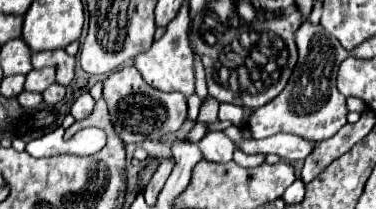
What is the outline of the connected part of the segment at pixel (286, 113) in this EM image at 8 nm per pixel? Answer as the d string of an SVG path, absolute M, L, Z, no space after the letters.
M309 20L303 22L303 26L297 30L295 40L299 48L299 62L291 74L291 82L287 82L279 98L273 98L267 106L261 106L249 118L251 136L255 140L279 132L289 132L305 140L321 142L337 134L337 130L347 124L347 104L335 86L335 74L349 52L345 52L343 46L339 46L337 38L327 34L321 24L315 26Z

